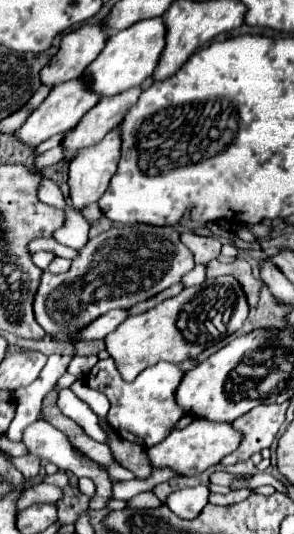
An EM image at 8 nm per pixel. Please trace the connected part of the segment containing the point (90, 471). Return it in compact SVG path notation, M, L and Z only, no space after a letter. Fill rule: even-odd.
M40 419L40 421L34 421L32 425L26 427L22 441L26 443L28 451L30 451L30 453L36 453L40 459L46 459L48 463L54 463L54 465L60 467L60 469L72 471L76 477L88 477L88 479L94 481L96 493L94 493L94 497L90 499L90 511L98 511L98 509L104 509L104 507L108 505L108 501L112 499L112 481L110 481L108 473L106 473L102 467L94 465L88 457L82 457L82 455L78 455L78 453L74 455L74 449L70 447L68 439L66 439L58 429L54 429L52 425L48 425L46 421Z

